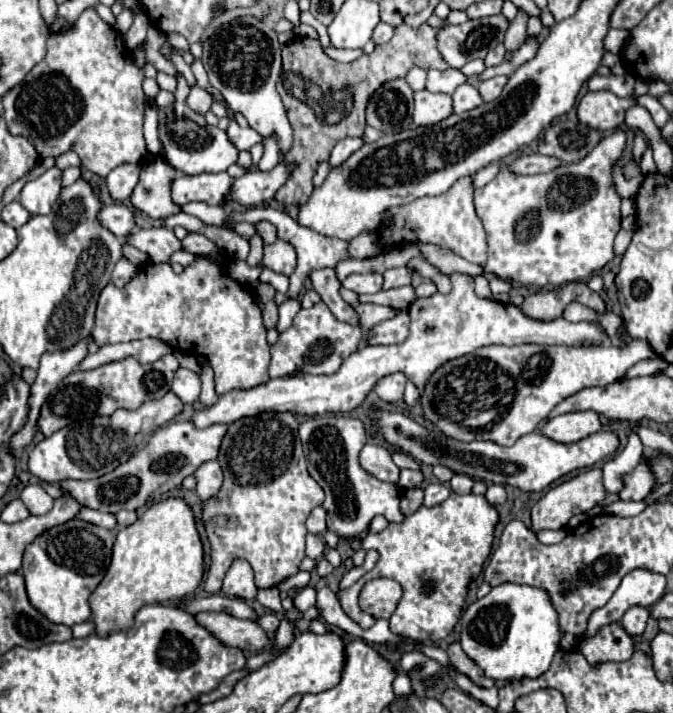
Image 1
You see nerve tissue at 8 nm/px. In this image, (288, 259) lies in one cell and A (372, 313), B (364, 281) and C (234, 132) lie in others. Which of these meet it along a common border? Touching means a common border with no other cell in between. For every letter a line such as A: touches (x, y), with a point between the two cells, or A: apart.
A: apart
B: apart
C: apart

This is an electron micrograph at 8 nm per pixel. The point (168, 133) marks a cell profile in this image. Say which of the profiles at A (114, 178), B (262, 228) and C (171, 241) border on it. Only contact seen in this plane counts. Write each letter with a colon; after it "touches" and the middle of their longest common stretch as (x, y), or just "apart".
A: apart
B: apart
C: apart

